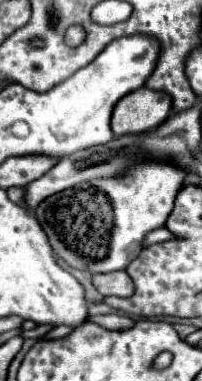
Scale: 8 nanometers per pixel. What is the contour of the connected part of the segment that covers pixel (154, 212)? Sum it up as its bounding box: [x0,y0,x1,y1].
[34,163,186,275]

